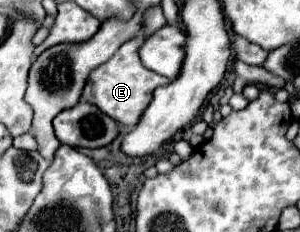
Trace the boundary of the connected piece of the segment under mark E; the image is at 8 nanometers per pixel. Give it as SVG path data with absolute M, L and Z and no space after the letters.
M141 36L125 42L115 54L113 58L109 58L105 64L101 64L99 68L93 70L93 74L89 74L85 90L83 90L83 100L93 102L99 110L103 110L107 116L111 116L115 122L119 122L121 126L135 126L141 118L141 114L145 112L147 104L151 102L151 94L155 88L169 84L169 78L145 68L139 60L139 46L141 46Z

